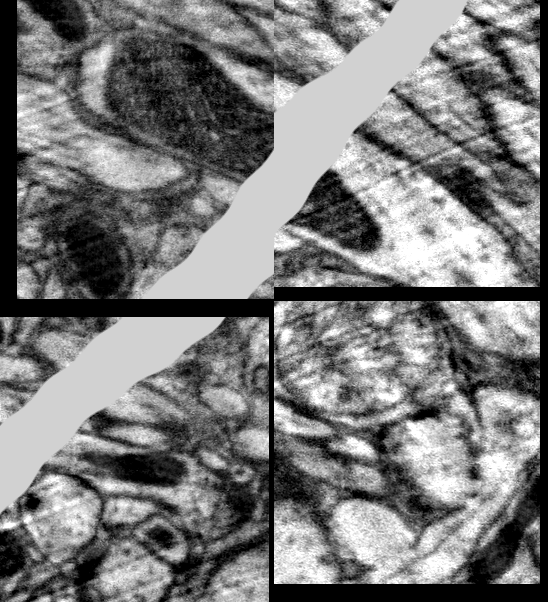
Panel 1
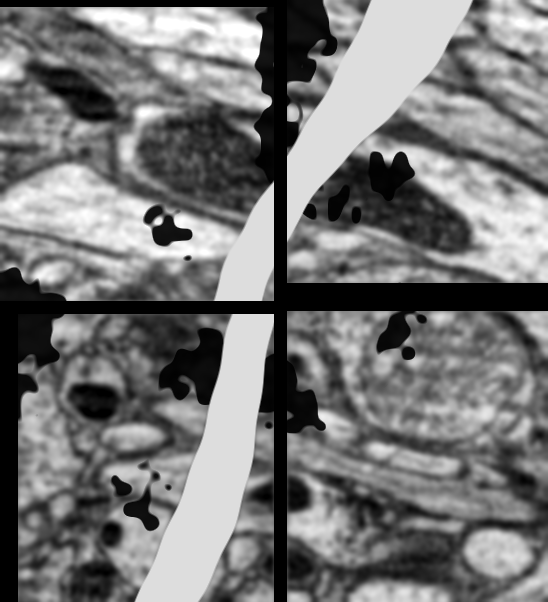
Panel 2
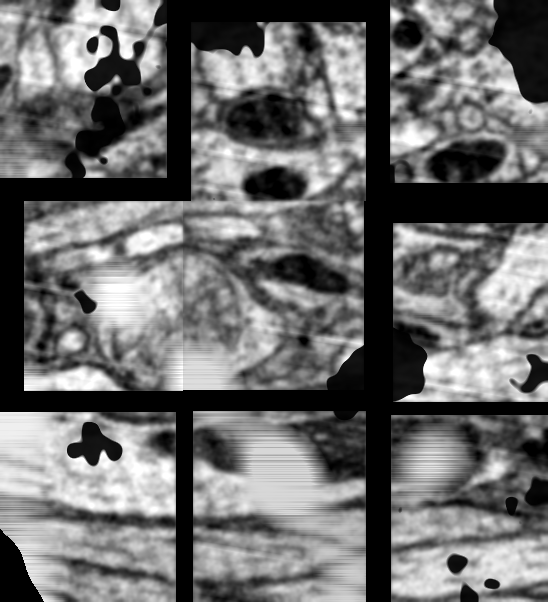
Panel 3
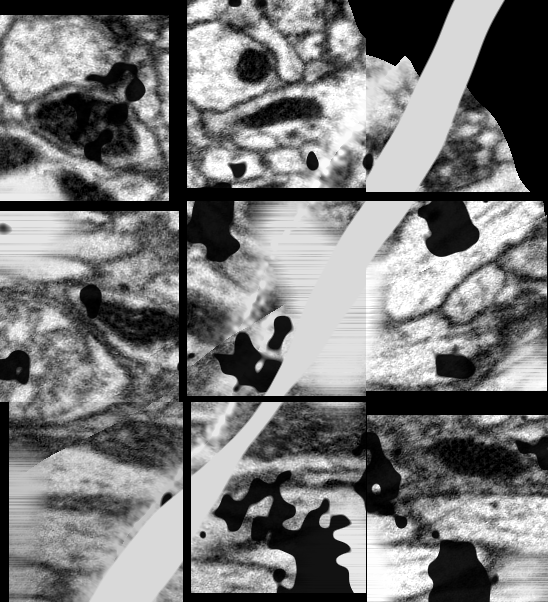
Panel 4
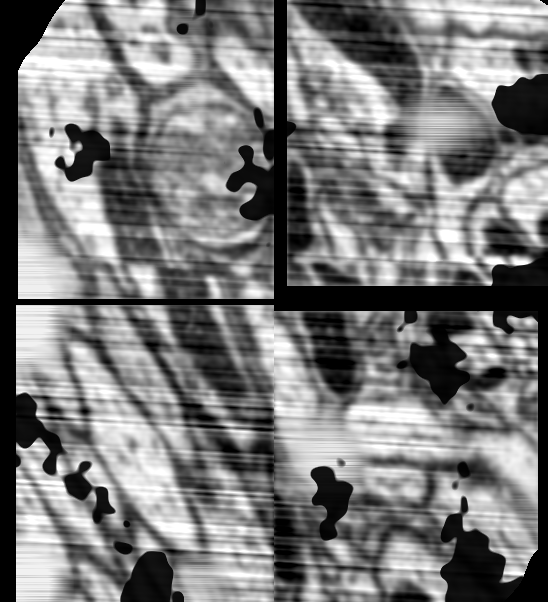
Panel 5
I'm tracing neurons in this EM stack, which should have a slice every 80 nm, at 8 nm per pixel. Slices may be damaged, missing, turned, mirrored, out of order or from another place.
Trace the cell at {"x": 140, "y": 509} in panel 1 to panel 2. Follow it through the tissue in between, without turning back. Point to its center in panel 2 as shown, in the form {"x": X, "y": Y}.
{"x": 244, "y": 551}

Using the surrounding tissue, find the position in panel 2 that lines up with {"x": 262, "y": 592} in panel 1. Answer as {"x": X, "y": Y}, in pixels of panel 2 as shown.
{"x": 394, "y": 598}

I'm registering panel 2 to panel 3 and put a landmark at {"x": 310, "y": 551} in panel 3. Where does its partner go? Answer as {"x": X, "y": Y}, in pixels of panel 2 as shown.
{"x": 427, "y": 112}

